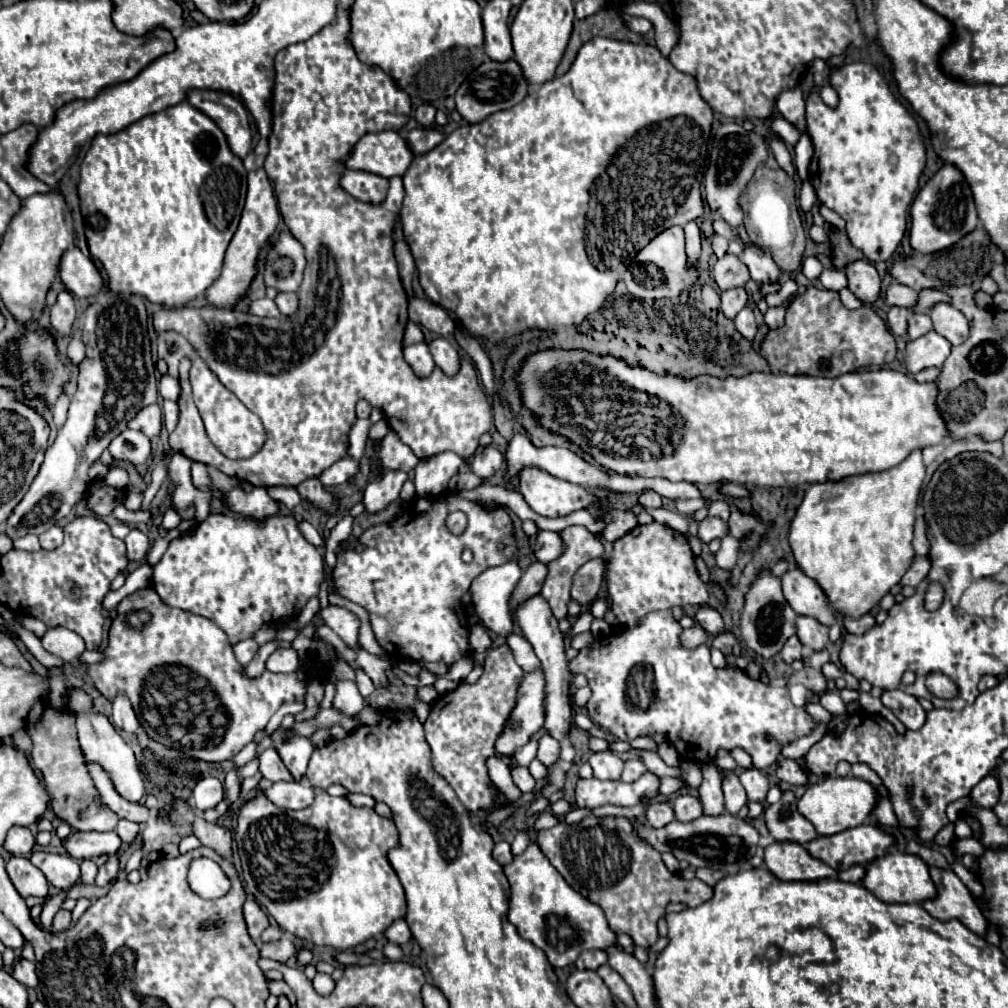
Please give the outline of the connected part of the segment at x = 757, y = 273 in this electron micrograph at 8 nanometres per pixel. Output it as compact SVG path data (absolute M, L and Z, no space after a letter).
M744 245L744 253L740 255L740 259L748 265L750 277L752 277L758 285L778 283L780 269L778 269L778 265L772 261L772 257L766 255L760 247L756 247L756 245Z

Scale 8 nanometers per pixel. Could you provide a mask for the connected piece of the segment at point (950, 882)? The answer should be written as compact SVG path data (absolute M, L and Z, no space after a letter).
M930 867L930 877L936 885L936 897L922 903L922 907L940 921L958 919L960 923L968 925L978 935L986 933L988 923L980 917L980 909L976 909L976 901L972 901L972 893L968 887L958 879L958 875L950 869Z

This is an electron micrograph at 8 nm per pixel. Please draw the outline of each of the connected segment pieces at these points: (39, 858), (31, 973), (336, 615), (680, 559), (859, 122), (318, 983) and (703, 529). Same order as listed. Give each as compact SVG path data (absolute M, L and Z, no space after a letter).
M34 851L30 855L30 861L46 875L46 879L62 891L68 891L72 885L80 879L80 865L70 855L58 855L58 853L44 853Z
M20 959L14 963L14 979L20 981L22 985L26 987L38 987L38 977L36 977L36 971L34 971L34 963L26 961L26 959Z
M330 605L328 609L320 611L320 617L326 621L326 625L340 637L344 639L344 643L352 649L358 649L358 629L360 629L360 619L350 613L344 607L334 607Z
M656 521L652 525L638 525L636 529L632 529L632 533L626 533L620 541L616 541L614 551L610 559L606 561L606 569L608 569L606 575L610 581L607 596L610 609L615 614L618 623L626 628L634 627L644 615L652 611L670 609L674 605L704 605L708 601L708 587L706 583L702 583L702 579L696 573L694 555L690 551L686 537Z
M858 61L836 69L830 77L830 85L840 97L836 109L826 107L818 93L812 93L806 101L808 135L814 145L810 183L816 189L818 201L846 221L846 231L852 245L870 261L888 261L906 233L906 211L914 199L914 191L918 189L922 169L926 167L926 145L918 123L910 111L894 99L884 77L872 63Z
M316 973L316 977L314 977L314 989L320 993L320 995L330 995L332 993L332 989L334 989L334 979L332 979L332 975L326 975L326 973Z
M706 517L698 523L698 537L704 543L710 543L716 537L724 537L728 533L728 525L718 517Z

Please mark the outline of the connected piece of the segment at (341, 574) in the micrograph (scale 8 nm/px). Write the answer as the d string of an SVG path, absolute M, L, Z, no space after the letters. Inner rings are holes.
M440 497L440 499L416 499L416 515L404 515L398 517L392 525L376 525L364 531L364 535L356 543L364 543L366 551L356 553L352 551L354 543L348 543L342 553L338 553L338 563L332 573L332 581L336 591L362 605L369 612L372 631L376 635L378 645L392 657L392 659L408 659L408 661L424 661L424 663L436 663L446 661L448 665L456 663L460 657L470 653L468 643L468 625L462 625L464 611L462 611L462 595L470 589L470 583L474 577L478 577L484 569L496 567L502 563L508 563L516 553L514 543L514 525L508 517L508 513L498 507L494 511L486 511L478 503L470 503L466 499L458 497ZM450 511L464 511L468 515L468 529L462 535L452 535L444 519ZM408 523L416 523L416 537L410 537L410 533L398 533L398 529L408 529ZM498 543L504 543L504 549L498 549ZM464 549L472 549L474 561L464 563L460 559Z

